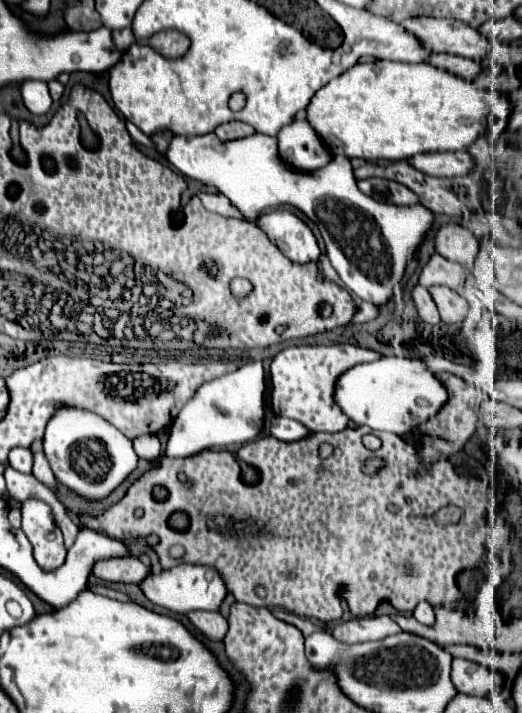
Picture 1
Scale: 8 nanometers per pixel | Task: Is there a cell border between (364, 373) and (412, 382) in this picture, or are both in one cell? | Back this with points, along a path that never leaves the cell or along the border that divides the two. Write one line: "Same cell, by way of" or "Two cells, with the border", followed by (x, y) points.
Same cell, by way of (388, 371)

